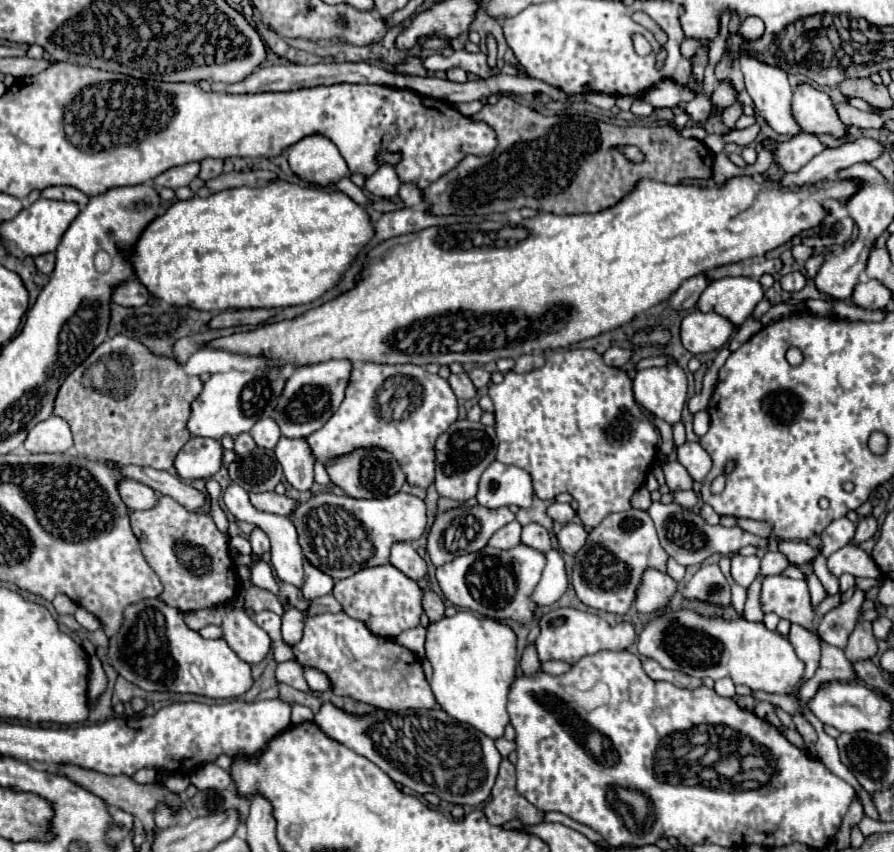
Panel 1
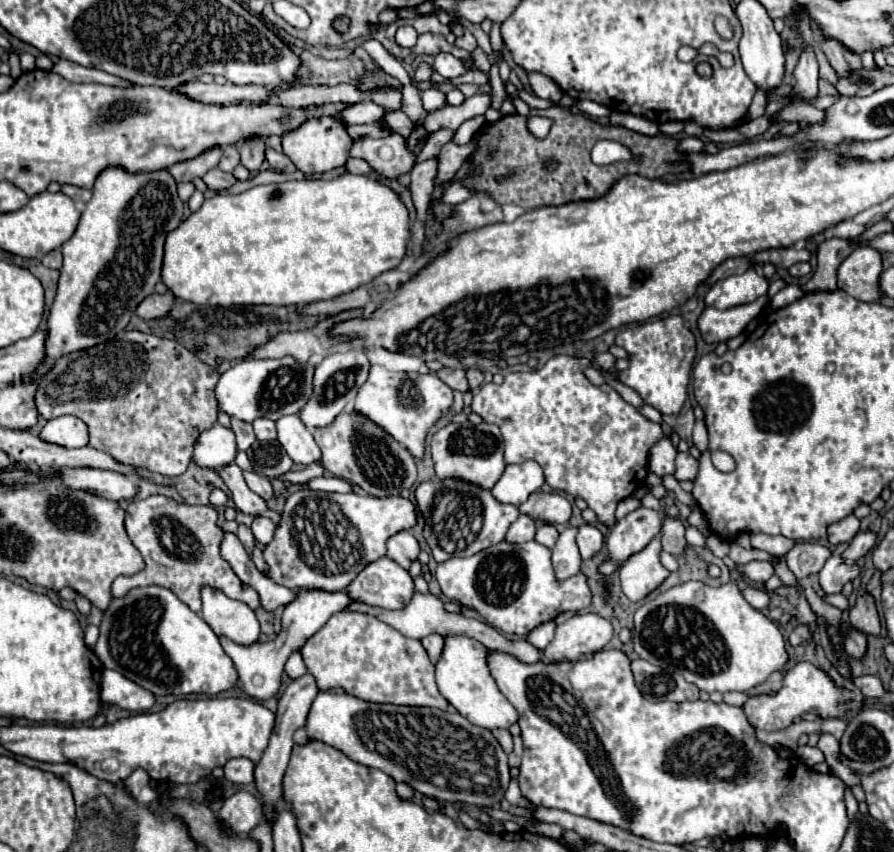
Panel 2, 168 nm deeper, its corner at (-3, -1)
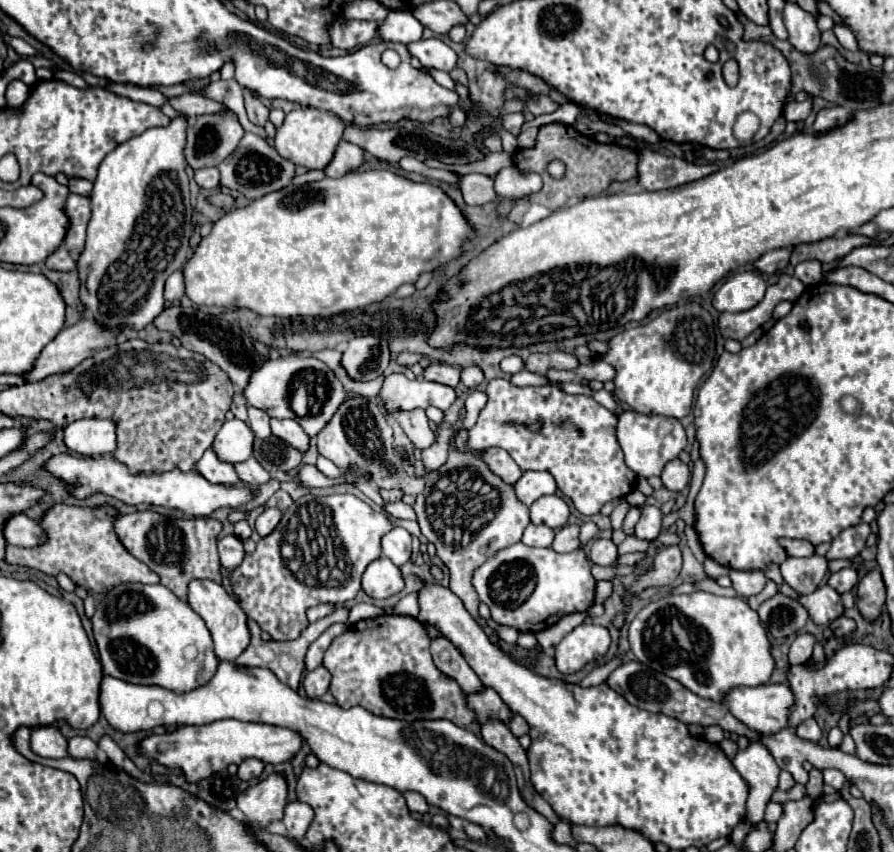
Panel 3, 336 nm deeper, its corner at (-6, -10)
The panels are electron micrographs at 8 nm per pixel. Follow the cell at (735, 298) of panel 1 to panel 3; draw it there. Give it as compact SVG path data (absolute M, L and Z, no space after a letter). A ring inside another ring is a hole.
M739 271L729 277L721 289L713 295L713 307L717 311L747 311L755 307L765 295L767 283L757 271Z

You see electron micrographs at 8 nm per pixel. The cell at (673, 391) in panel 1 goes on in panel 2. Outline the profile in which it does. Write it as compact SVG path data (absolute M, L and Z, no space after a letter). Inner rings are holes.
M666 316L630 326L616 336L616 344L630 354L630 368L620 372L620 382L634 388L642 400L662 414L678 414L688 398L690 368L696 356L696 338L680 316Z

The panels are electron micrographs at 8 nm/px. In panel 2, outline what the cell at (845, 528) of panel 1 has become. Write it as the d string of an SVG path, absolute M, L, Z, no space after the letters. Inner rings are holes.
M850 514L848 518L842 518L840 522L834 522L832 526L828 526L828 542L832 546L842 544L842 542L850 542L860 530L860 520Z

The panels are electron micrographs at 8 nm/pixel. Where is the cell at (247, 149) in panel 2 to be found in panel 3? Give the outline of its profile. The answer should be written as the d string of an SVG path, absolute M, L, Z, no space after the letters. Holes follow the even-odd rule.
M245 89L245 109L247 109L247 115L249 115L249 121L253 121L255 125L265 125L267 117L269 117L269 109L259 101L259 97L251 91L251 89Z

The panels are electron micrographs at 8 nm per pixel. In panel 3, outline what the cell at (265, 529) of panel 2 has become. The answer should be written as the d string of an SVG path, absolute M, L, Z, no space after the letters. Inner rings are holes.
M267 507L267 509L257 517L255 531L257 531L261 537L265 537L265 535L269 535L269 533L277 527L279 521L281 521L281 511L275 509L275 507Z

